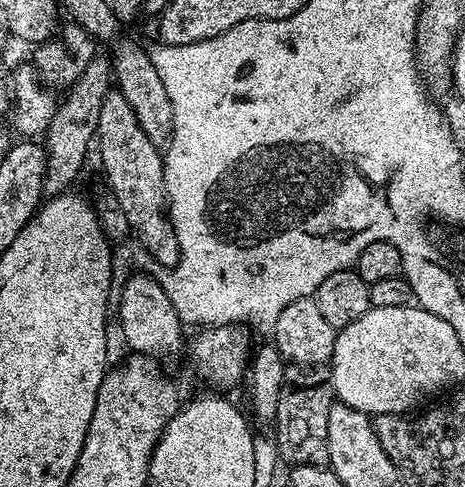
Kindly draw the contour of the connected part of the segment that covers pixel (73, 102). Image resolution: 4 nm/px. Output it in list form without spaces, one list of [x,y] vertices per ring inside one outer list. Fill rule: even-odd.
[[[102,53],[95,54],[94,60],[88,65],[88,69],[84,69],[84,73],[80,73],[80,77],[76,77],[76,81],[65,92],[66,100],[63,98],[58,105],[58,111],[52,117],[49,127],[44,132],[44,146],[46,148],[46,181],[44,191],[47,196],[63,194],[67,190],[66,187],[78,174],[82,171],[82,166],[86,163],[86,154],[91,154],[92,144],[96,139],[98,122],[100,121],[100,105],[103,104],[104,97],[107,92],[112,89],[112,63],[109,58],[106,59]]]

